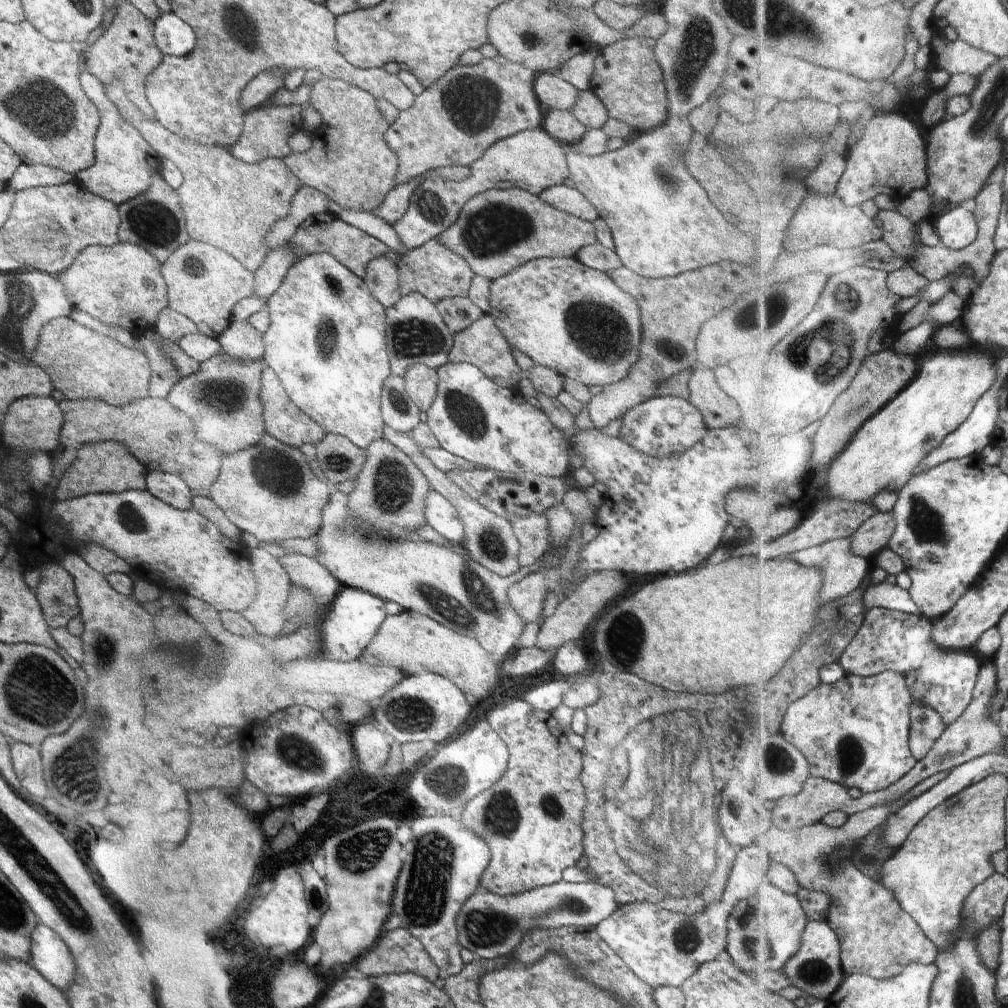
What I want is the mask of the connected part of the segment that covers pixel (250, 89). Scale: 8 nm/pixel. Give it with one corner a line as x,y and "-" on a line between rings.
282,71
264,72
258,74
241,94
241,109
248,112
250,109
266,106
277,89
284,89
284,81
288,74

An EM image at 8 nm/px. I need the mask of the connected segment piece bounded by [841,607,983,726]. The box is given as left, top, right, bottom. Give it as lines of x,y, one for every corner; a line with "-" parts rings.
886,607
869,610
866,624
842,657
848,673
873,677
886,671
902,673
912,682
913,697
936,709
950,726
965,715
973,703
983,665
972,654
946,649
933,637
933,625
926,616

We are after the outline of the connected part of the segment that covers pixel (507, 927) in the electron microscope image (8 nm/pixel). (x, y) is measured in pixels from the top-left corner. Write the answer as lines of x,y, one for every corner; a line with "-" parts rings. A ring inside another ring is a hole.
562,880
506,896
476,892
466,900
456,916
457,939
464,948
468,948
480,959
507,958
520,944
525,932
537,928
595,927
614,914
619,906
615,892
610,887
594,881
567,883

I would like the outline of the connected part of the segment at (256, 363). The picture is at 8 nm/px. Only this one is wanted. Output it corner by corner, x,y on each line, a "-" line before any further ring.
218,353
199,363
199,369
194,374
179,379
166,400
190,417
199,440
214,445
223,455
232,456
257,445
266,434
259,395
264,356
247,361
227,356

